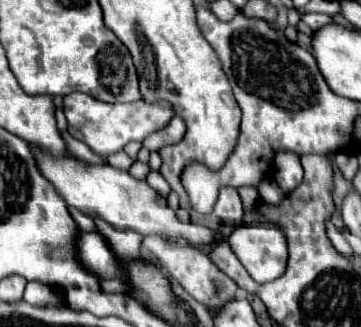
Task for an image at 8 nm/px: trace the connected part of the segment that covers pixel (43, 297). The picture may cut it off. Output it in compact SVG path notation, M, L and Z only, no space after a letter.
M27 283L23 299L31 305L51 305L55 303L55 295L51 293L51 287L45 283Z

